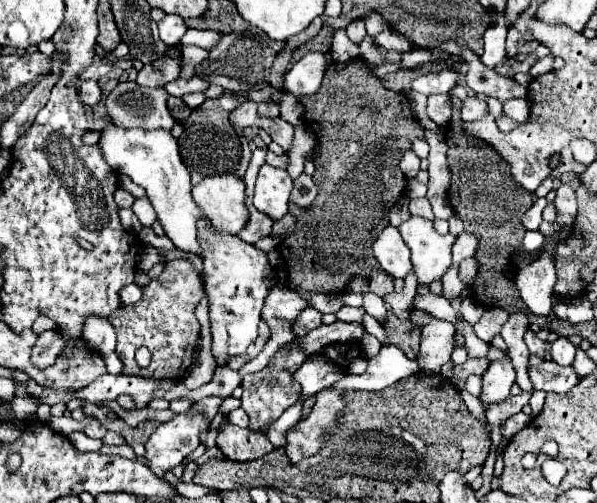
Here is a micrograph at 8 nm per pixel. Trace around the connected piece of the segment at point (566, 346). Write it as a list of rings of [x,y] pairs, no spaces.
[[[560,337],[552,343],[552,361],[558,365],[570,365],[574,361],[574,353],[576,347],[566,337]]]

